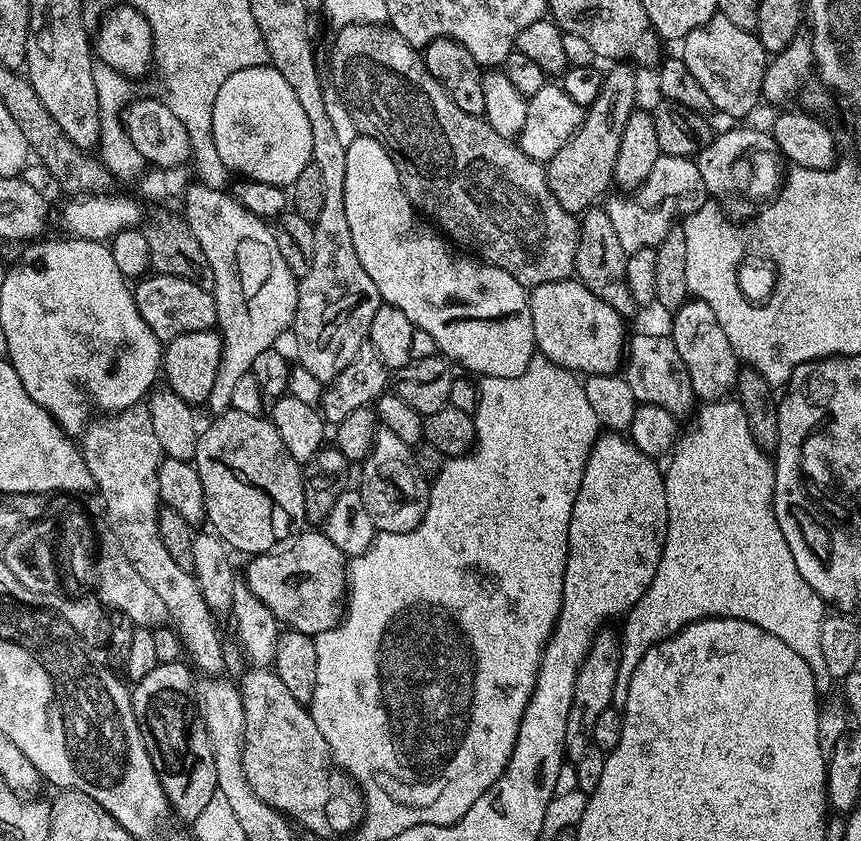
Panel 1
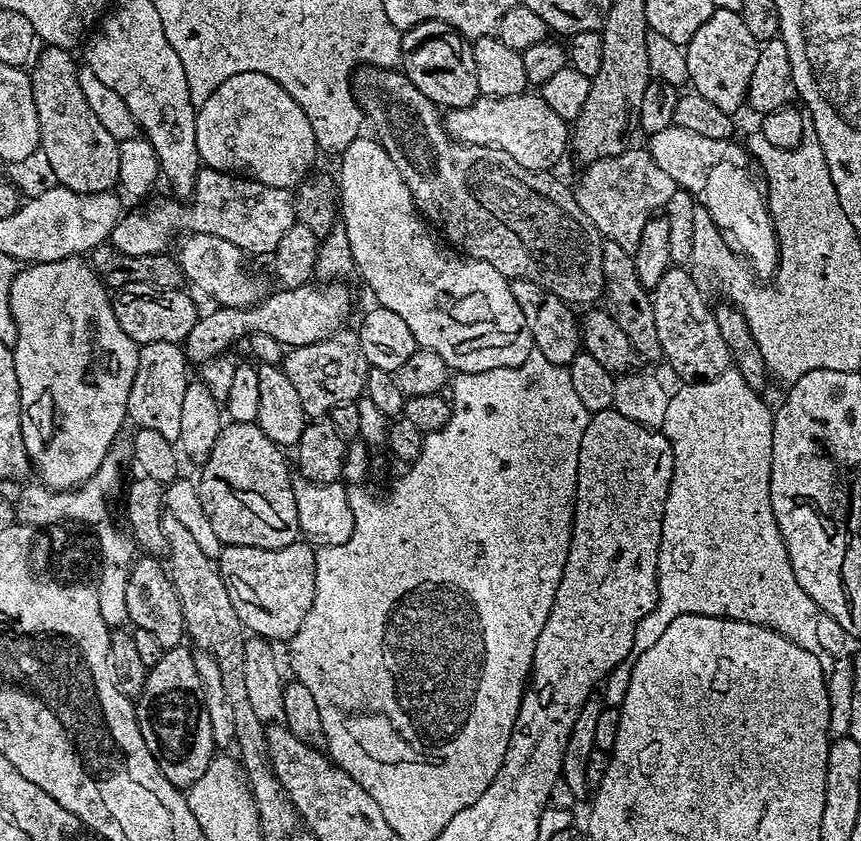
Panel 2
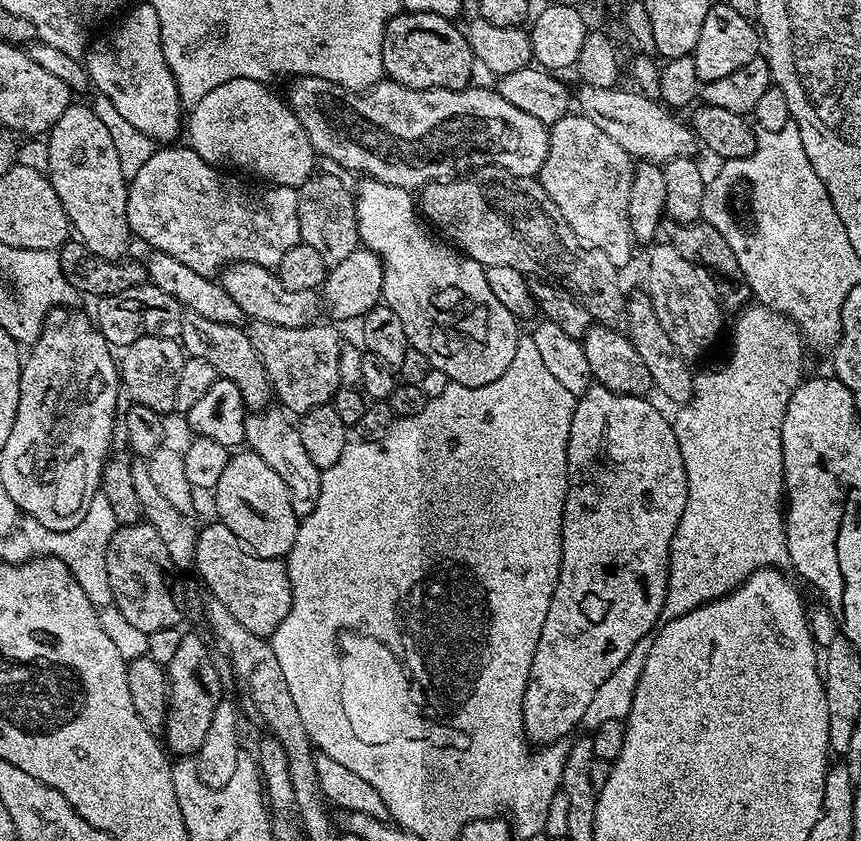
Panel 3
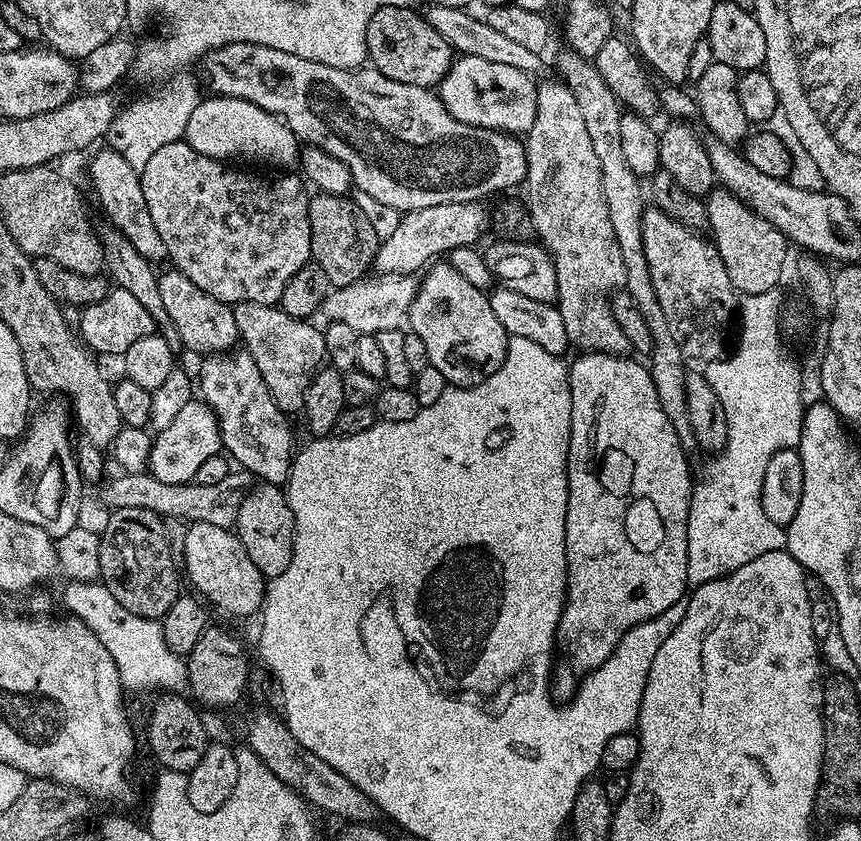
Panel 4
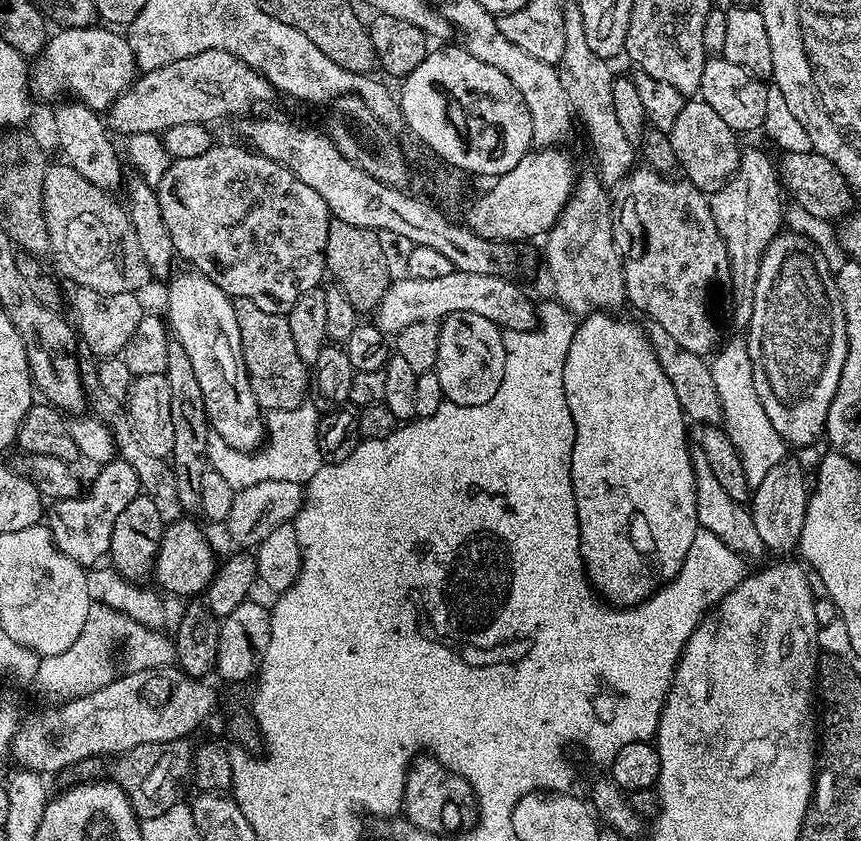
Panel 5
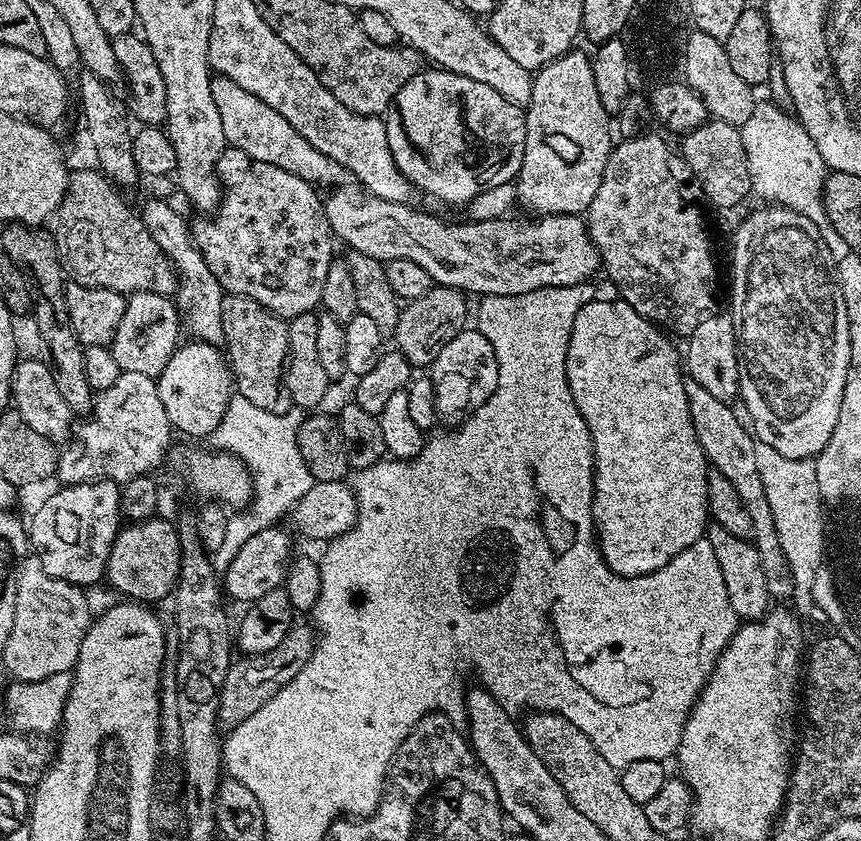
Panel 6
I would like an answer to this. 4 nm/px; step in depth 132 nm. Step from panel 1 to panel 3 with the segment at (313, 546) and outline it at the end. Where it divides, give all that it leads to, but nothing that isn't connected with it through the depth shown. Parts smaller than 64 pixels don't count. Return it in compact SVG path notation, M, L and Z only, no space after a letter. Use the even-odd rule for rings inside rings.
M213 522L199 529L196 538L195 571L200 571L210 596L222 602L238 622L251 633L271 637L274 630L290 614L292 587L288 566L283 559L267 560L257 556L240 543L238 537L225 524Z

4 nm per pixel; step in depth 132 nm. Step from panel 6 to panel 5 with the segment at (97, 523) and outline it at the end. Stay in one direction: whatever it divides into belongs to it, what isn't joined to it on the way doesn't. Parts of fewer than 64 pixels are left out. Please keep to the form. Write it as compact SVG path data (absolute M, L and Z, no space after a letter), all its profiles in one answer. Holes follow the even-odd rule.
M117 458L97 472L100 473L93 478L89 488L87 485L83 494L55 501L46 516L58 550L85 566L95 565L108 556L110 534L114 534L114 522L118 522L118 514L122 514L122 510L126 510L126 506L130 506L130 502L142 494L138 470L134 470L130 462Z

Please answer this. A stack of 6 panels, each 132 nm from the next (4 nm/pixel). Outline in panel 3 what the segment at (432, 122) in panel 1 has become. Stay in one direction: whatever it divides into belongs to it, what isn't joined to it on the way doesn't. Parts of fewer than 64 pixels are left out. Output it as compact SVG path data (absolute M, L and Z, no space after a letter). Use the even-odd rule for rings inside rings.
M480 166L463 178L425 184L418 192L418 208L423 219L437 233L447 237L459 251L474 262L484 265L485 268L514 266L514 270L523 272L529 278L539 278L558 288L565 288L577 302L586 306L589 317L599 327L612 328L615 332L624 332L627 329L628 297L626 288L620 285L621 269L616 268L614 262L610 262L610 258L602 254L602 250L578 238L578 234L570 230L566 218L562 218L562 210L554 206L550 194L546 194L536 176L515 176L505 168Z

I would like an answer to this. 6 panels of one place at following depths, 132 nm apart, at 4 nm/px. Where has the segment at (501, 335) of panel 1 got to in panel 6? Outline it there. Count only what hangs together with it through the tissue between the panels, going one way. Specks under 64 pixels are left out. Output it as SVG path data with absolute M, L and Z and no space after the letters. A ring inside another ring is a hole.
M479 330L460 332L438 354L438 358L430 366L430 375L434 394L436 395L436 411L441 417L467 417L478 406L482 406L492 396L498 382L498 358L494 358L494 346Z

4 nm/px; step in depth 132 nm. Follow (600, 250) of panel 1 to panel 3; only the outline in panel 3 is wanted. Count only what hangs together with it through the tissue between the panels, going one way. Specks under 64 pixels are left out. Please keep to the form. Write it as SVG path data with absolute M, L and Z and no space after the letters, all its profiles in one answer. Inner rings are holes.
M629 291L627 293L628 305L626 314L628 315L628 327L626 335L628 341L638 350L642 357L642 362L646 362L646 370L650 370L652 387L658 393L661 392L668 400L673 400L676 406L683 406L692 399L692 389L694 387L693 365L685 360L684 355L670 342L670 334L662 330L658 322L658 314L654 314L652 299L649 298L647 291Z

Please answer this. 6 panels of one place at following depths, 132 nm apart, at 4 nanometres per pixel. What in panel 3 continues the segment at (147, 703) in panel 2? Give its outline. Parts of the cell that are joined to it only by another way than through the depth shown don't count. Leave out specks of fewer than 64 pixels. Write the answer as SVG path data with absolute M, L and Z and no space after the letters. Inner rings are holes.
M185 631L178 651L166 666L168 674L168 716L164 719L162 740L167 751L176 758L192 758L206 742L206 730L214 718L214 710L222 702L220 668L212 661L212 652L200 636Z

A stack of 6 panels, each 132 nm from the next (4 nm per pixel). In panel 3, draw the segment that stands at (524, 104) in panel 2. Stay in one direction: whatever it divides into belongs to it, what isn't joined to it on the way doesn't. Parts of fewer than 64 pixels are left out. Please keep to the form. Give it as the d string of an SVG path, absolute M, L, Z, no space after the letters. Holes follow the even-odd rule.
M297 76L291 84L286 103L302 122L312 149L323 159L341 164L348 172L361 172L361 177L370 180L419 190L425 184L471 173L477 166L536 176L546 162L549 125L506 102L498 90L407 88L387 78L367 92L349 92L313 76Z

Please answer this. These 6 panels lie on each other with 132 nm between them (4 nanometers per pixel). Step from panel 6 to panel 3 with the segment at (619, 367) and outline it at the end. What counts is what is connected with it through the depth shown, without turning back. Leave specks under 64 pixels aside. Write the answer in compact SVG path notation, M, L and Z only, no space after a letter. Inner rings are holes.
M593 383L592 388L586 390L586 394L579 397L576 401L574 422L570 422L570 438L568 439L568 493L566 494L564 513L562 514L562 562L560 563L560 577L556 580L556 589L554 590L554 598L550 602L550 610L546 610L546 622L542 622L542 634L538 638L538 646L534 650L534 658L532 659L530 674L528 675L528 685L524 691L524 734L533 745L552 746L557 742L563 741L560 740L563 736L569 735L568 737L571 737L573 735L571 732L583 722L584 715L589 715L592 703L594 702L594 694L598 694L602 682L606 682L606 678L610 678L610 674L614 674L614 670L618 670L618 666L622 666L622 662L626 662L626 658L630 658L630 650L634 650L634 646L638 646L638 642L642 642L642 638L649 636L653 629L661 623L660 615L662 614L662 606L666 602L666 594L668 593L668 559L672 553L672 539L678 530L678 522L682 518L682 510L686 510L688 483L686 482L686 466L682 462L682 450L678 446L678 438L672 429L672 420L669 417L664 417L650 401L651 399L642 396L627 396L626 394L612 392L606 386L598 383Z

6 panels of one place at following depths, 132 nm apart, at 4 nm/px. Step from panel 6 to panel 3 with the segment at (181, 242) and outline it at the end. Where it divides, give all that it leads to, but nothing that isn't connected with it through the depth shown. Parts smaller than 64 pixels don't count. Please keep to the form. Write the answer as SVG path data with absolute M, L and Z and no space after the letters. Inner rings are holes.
M276 406L269 407L262 412L252 412L246 422L244 444L251 451L256 452L258 458L262 458L262 462L266 462L266 466L270 466L270 470L274 470L274 474L278 474L278 478L282 478L282 482L286 482L286 490L290 494L290 506L297 518L303 518L312 513L318 502L322 470L318 466L314 466L314 462L310 462L310 454L306 454L305 448L302 446L299 427L293 421L291 424L287 418L289 419Z

